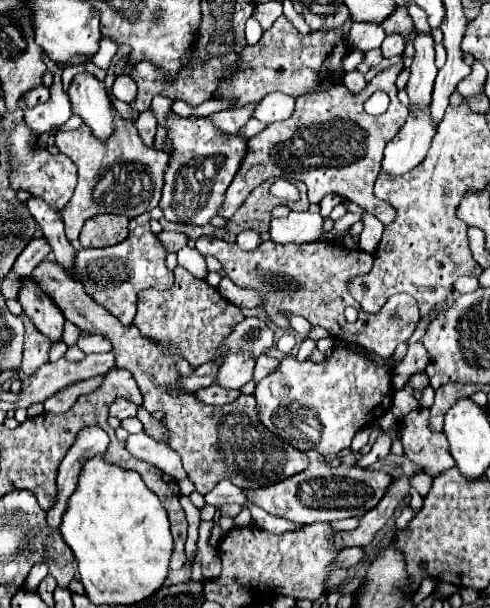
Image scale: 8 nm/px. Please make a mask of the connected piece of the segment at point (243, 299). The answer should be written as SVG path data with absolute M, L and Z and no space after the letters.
M222 278L218 290L220 290L220 294L224 294L224 298L228 302L232 302L234 306L240 306L240 308L256 308L262 302L254 290L242 290L230 278Z

